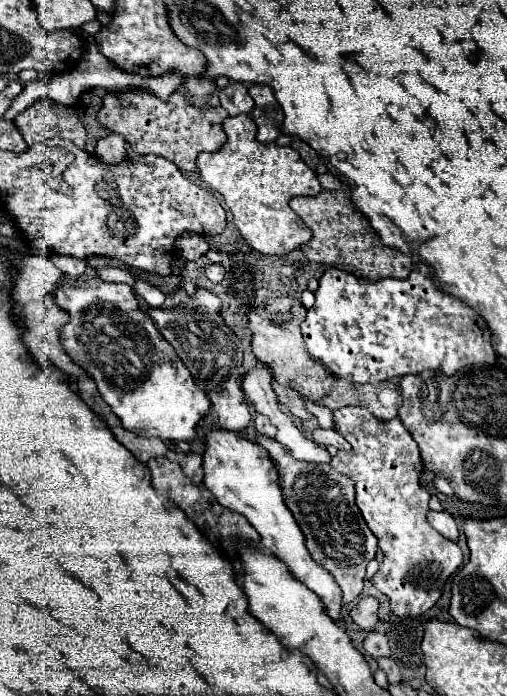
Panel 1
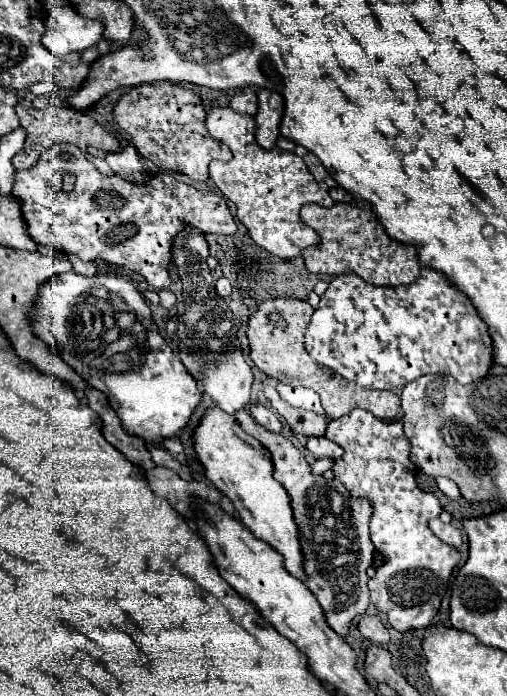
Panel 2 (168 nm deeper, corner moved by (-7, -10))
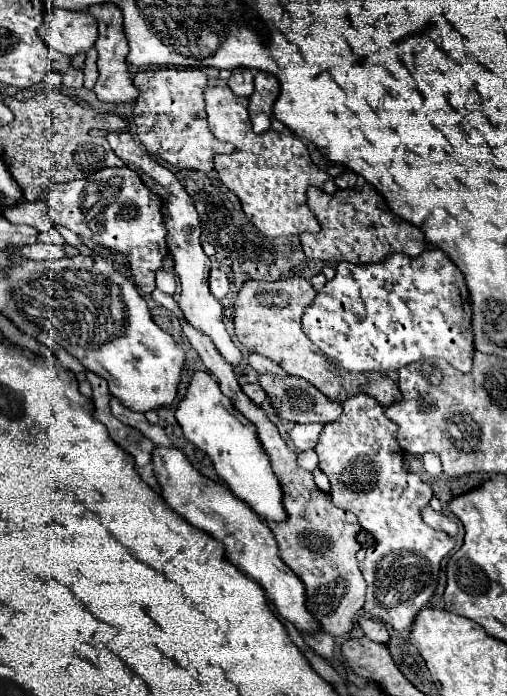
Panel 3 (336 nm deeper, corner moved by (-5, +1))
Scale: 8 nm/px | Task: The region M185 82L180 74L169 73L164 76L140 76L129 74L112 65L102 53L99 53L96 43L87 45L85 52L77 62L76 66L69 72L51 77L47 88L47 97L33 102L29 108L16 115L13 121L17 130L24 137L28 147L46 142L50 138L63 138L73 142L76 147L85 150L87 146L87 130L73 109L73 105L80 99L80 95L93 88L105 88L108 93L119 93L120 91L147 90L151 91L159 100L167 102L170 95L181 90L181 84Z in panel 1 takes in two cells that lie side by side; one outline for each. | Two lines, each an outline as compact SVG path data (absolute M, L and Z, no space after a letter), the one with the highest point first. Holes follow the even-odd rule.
M96 43L87 45L85 52L77 62L76 66L69 72L54 75L51 77L47 88L47 97L51 98L57 104L73 107L80 99L80 95L85 91L91 91L93 88L105 88L108 93L119 93L120 91L147 90L151 91L159 100L167 102L170 95L181 90L181 84L185 82L180 74L169 73L164 76L140 76L129 74L112 65L102 53L99 53Z
M49 97L33 102L13 122L28 147L55 137L69 140L81 150L87 146L87 130L73 107L57 104Z

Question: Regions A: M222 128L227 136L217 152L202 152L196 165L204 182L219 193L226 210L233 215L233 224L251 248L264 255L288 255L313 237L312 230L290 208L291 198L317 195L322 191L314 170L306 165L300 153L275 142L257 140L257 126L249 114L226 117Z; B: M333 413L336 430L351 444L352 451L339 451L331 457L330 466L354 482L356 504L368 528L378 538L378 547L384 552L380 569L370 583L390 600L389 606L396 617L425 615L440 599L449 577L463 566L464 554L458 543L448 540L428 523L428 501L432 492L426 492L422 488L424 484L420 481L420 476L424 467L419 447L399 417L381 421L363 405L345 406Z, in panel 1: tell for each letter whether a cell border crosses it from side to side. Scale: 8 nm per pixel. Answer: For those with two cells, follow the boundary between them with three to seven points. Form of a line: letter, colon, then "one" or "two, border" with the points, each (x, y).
A: one
B: one

